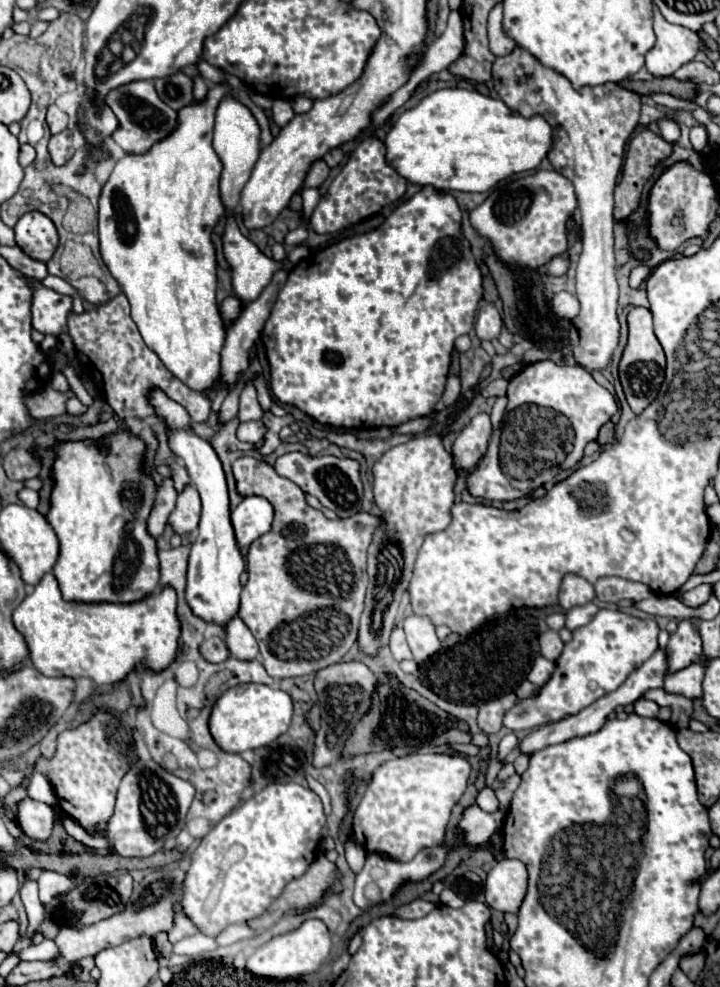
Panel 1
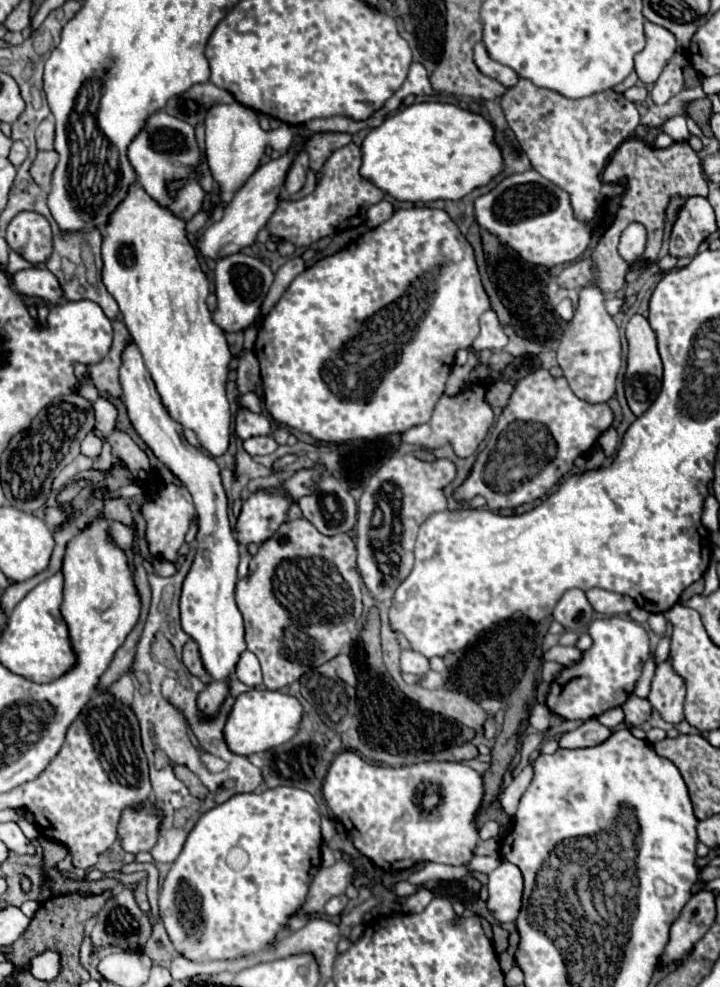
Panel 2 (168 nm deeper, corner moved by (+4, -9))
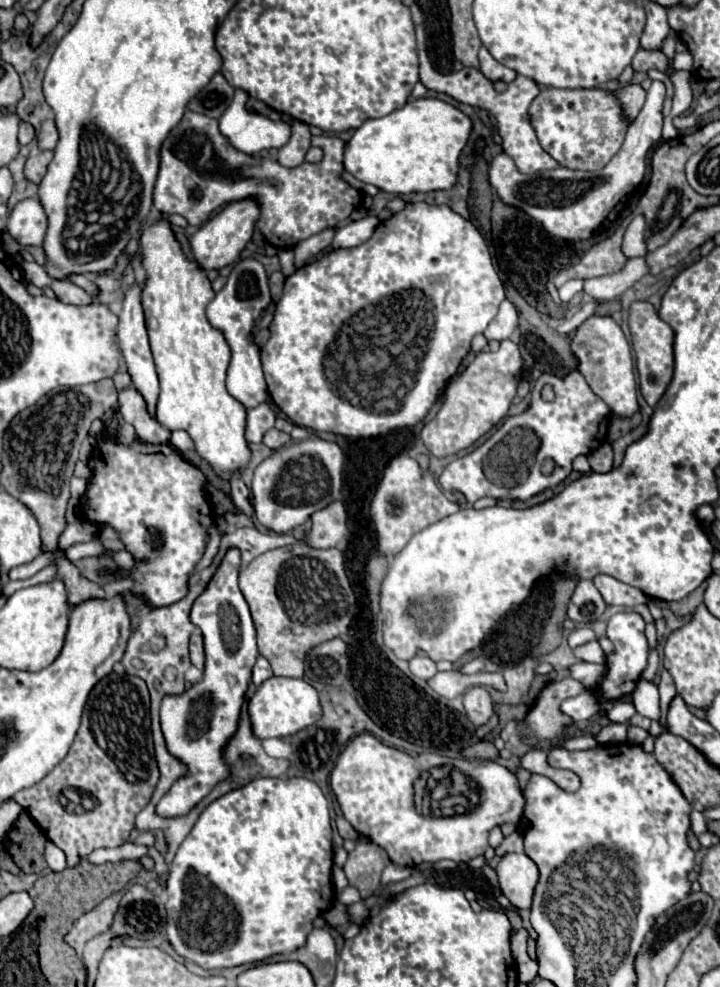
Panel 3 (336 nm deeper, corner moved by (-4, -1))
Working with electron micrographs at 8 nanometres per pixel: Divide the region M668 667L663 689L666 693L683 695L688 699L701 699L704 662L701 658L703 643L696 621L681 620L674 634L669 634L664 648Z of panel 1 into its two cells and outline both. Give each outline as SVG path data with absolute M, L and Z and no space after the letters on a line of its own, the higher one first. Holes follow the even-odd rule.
M681 620L674 634L669 634L668 644L664 648L667 675L672 675L701 661L703 643L699 637L696 621Z
M703 660L698 661L680 672L667 675L662 687L666 693L683 695L691 700L701 699L704 671Z

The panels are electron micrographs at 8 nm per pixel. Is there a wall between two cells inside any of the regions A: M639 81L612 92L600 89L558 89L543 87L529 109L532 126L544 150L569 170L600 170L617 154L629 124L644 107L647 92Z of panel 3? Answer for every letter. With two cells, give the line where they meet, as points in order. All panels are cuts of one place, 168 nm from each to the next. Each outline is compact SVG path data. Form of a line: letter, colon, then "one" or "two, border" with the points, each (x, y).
A: two, border (610, 93), (615, 97), (621, 109), (621, 117), (628, 124)

